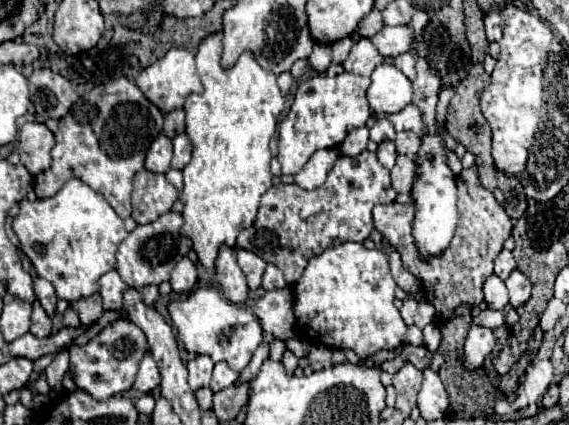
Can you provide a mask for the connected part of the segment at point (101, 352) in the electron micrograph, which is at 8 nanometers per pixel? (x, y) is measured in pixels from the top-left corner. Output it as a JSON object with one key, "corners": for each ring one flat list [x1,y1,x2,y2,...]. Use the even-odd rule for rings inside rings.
{"corners":[[117,319,103,327,103,331,91,337,85,345,69,347,71,355,69,373,73,375,77,389,87,391,93,399,109,399,111,395,119,395,131,389,139,369,139,359,143,359,145,351,147,351,145,333,135,323]]}

